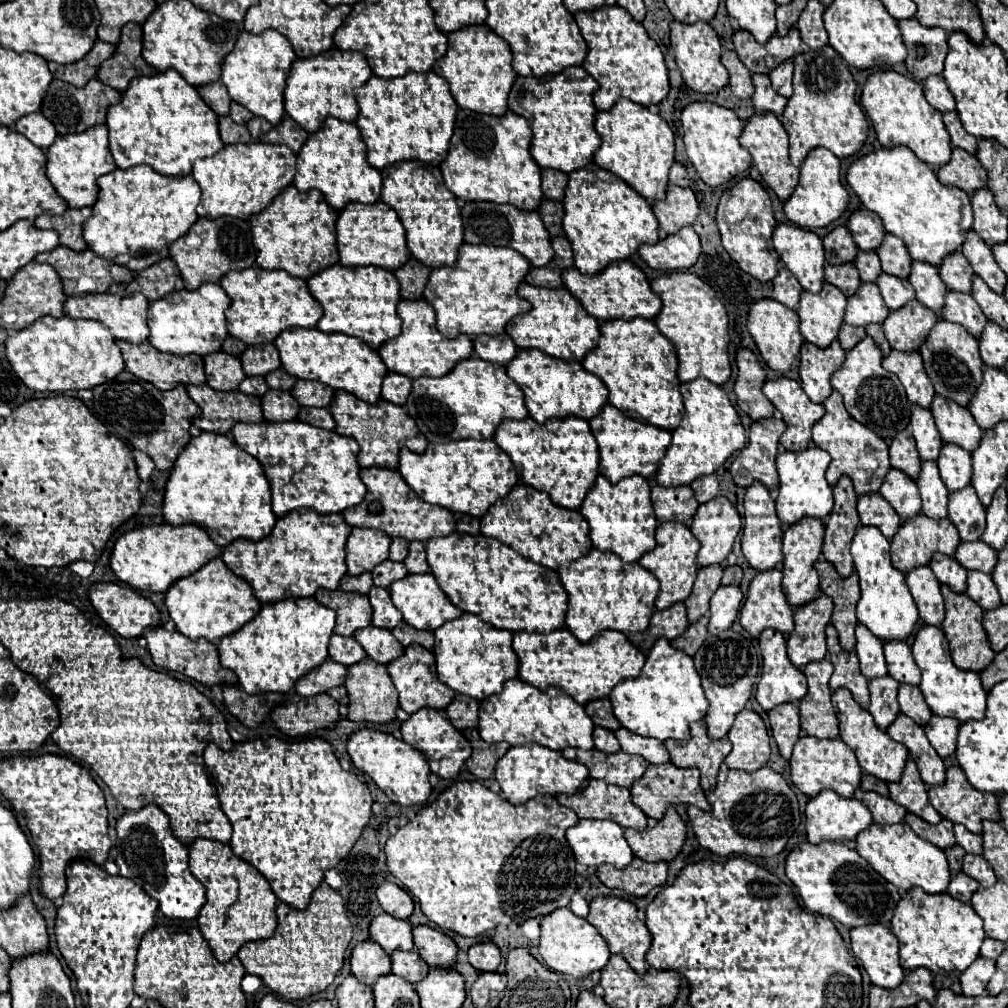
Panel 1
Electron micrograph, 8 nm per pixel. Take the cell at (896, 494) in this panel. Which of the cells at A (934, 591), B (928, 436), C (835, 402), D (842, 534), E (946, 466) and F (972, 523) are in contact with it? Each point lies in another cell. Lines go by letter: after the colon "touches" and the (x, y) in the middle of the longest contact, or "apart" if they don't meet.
A: apart
B: apart
C: touches (884, 479)
D: apart
E: apart
F: apart

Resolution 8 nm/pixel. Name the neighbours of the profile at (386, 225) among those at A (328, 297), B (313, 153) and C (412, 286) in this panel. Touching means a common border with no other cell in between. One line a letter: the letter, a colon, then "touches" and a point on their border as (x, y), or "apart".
A: touches (366, 265)
B: touches (359, 203)
C: touches (403, 264)

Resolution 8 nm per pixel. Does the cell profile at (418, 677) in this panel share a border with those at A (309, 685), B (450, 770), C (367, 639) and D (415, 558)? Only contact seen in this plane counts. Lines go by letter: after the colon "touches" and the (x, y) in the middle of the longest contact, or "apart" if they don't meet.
A: apart
B: touches (429, 707)
C: touches (397, 658)
D: apart

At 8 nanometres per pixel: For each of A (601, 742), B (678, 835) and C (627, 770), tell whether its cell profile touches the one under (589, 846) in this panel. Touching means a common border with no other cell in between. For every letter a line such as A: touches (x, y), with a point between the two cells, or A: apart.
A: apart
B: touches (628, 843)
C: apart

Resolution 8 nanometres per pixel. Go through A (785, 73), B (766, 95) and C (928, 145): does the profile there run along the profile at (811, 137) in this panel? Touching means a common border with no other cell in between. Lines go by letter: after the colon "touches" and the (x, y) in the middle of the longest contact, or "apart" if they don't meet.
A: touches (791, 79)
B: touches (784, 108)
C: touches (864, 111)

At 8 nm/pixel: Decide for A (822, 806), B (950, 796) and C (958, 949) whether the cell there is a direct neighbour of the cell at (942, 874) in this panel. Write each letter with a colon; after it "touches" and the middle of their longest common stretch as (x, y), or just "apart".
A: touches (862, 831)
B: apart
C: touches (924, 890)

